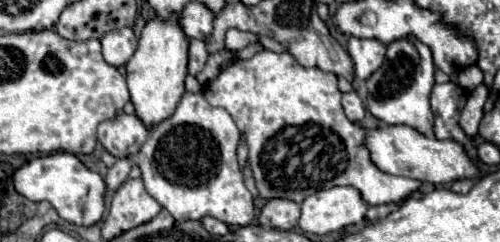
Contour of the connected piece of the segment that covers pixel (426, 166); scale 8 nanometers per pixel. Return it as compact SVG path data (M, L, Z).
M383 126L383 128L369 128L365 136L365 144L371 152L371 160L377 164L379 170L387 174L415 178L419 182L431 184L447 184L455 180L477 180L481 178L481 168L469 158L465 148L455 140L437 140L427 138L425 134L417 132L411 126Z

